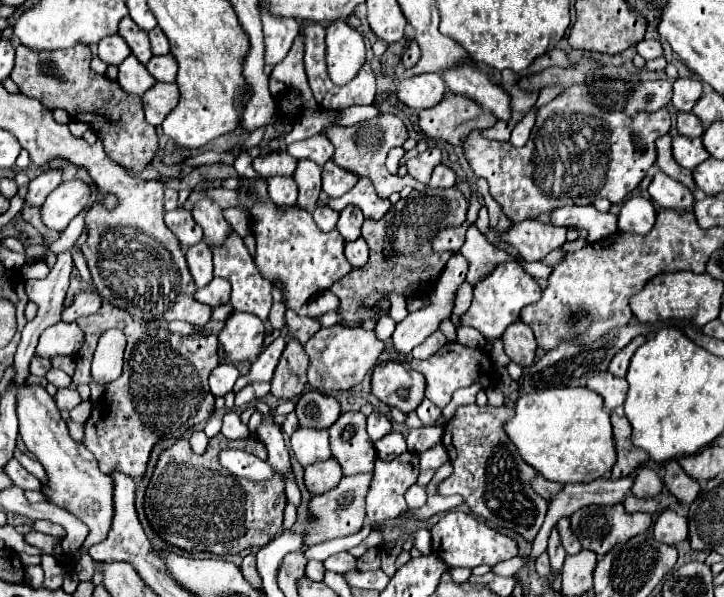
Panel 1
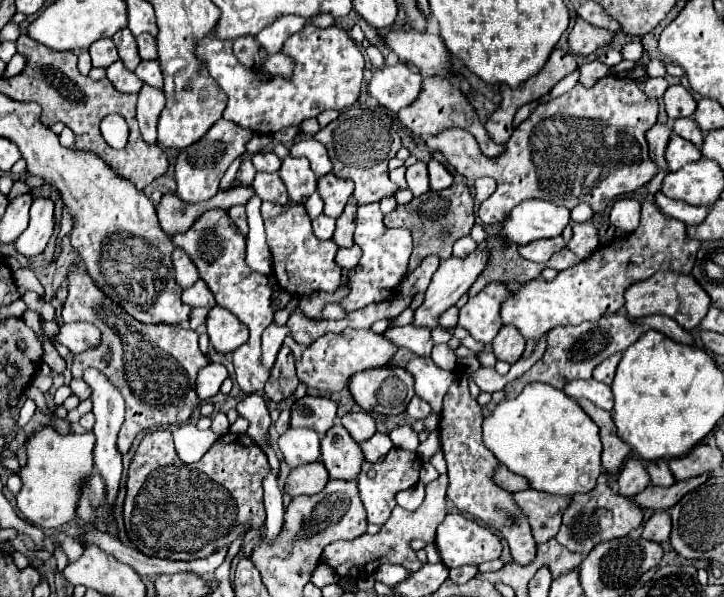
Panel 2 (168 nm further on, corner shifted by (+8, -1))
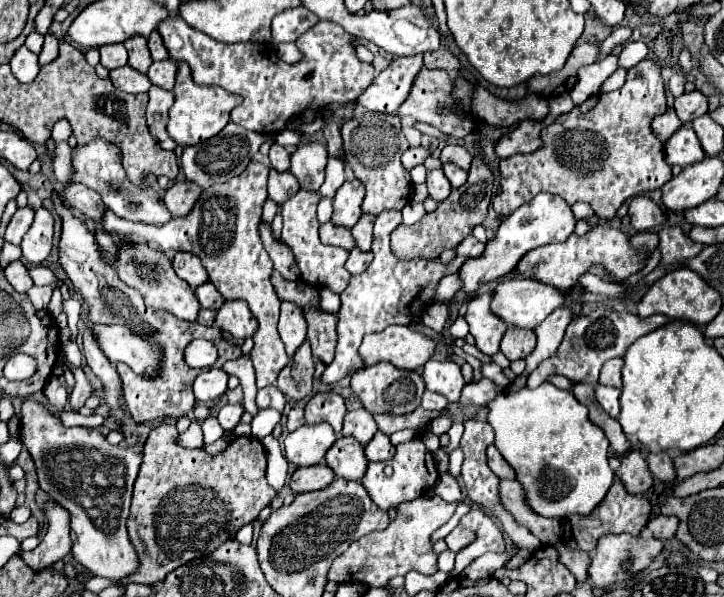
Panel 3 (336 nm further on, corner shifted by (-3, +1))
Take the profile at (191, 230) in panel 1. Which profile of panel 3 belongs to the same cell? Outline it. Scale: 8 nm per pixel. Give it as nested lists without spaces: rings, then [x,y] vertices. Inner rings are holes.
[[[180,181],[180,183],[174,183],[170,189],[166,189],[164,205],[172,213],[172,217],[184,217],[190,213],[198,195],[200,195],[200,187],[196,183]]]

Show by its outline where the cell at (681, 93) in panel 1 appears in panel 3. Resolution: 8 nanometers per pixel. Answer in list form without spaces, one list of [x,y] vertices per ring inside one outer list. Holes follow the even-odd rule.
[[[700,91],[682,93],[674,101],[674,109],[676,109],[676,113],[678,113],[678,117],[680,117],[682,123],[690,123],[696,117],[702,117],[702,115],[708,113],[708,99]]]

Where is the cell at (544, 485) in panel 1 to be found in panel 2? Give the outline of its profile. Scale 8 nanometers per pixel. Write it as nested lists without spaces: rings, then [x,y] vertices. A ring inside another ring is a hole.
[[[505,465],[497,467],[497,477],[495,477],[495,479],[497,479],[497,485],[501,485],[501,487],[505,487],[507,491],[513,491],[513,493],[531,487],[527,479],[523,479],[521,475],[515,475],[515,473],[509,471]]]

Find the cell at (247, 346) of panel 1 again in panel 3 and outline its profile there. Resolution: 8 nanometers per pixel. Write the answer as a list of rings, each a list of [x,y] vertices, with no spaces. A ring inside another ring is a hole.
[[[236,299],[236,301],[226,301],[218,315],[216,315],[216,325],[230,333],[232,337],[236,339],[246,339],[246,337],[252,337],[258,329],[256,325],[256,319],[252,317],[250,309],[248,309],[248,303]]]

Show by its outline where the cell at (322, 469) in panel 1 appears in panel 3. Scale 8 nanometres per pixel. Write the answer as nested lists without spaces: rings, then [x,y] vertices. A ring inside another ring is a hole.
[[[318,463],[314,467],[298,467],[290,477],[290,487],[294,493],[308,493],[324,489],[332,483],[336,475],[328,469],[326,463]]]

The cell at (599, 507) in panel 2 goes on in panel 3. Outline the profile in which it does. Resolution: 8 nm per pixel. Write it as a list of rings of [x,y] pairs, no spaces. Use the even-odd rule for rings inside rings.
[[[614,483],[610,487],[608,495],[604,497],[604,501],[598,505],[598,509],[592,515],[588,515],[588,517],[572,515],[572,517],[568,517],[568,525],[570,525],[572,537],[576,541],[576,547],[580,547],[584,551],[592,551],[596,547],[596,541],[606,533],[638,535],[640,529],[648,523],[648,517],[650,517],[650,501],[640,495],[630,495],[622,483]]]

